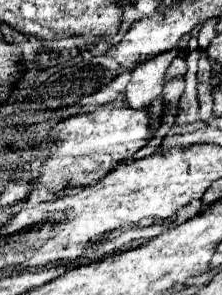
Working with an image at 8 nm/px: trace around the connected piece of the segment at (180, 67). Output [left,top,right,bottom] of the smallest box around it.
[165,56,187,81]

